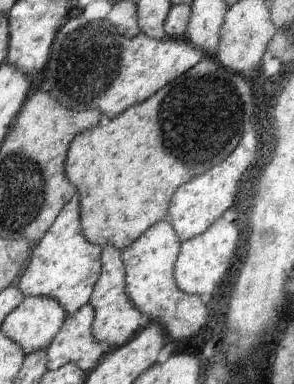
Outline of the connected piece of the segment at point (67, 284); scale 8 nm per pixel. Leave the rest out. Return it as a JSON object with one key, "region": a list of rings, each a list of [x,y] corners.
{"region":[[[76,194],[63,208],[56,224],[43,239],[33,245],[29,268],[17,281],[18,288],[27,296],[47,296],[59,300],[68,314],[75,314],[90,304],[102,272],[104,248],[93,244],[84,234],[81,221],[81,196]]]}

